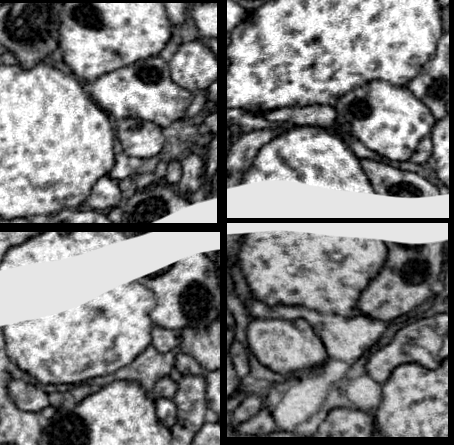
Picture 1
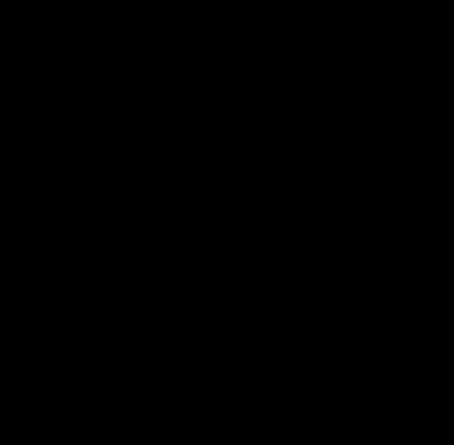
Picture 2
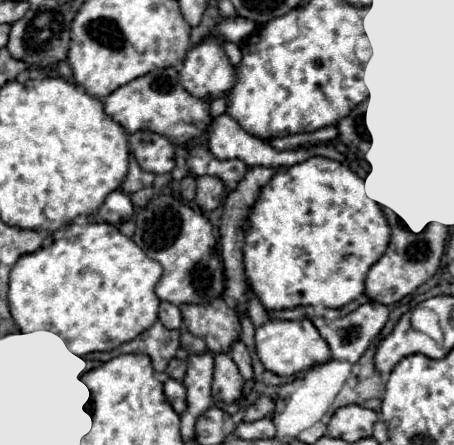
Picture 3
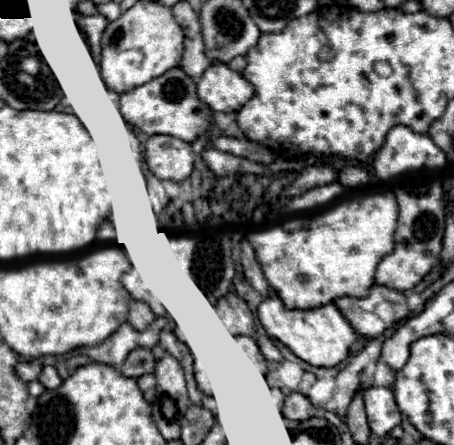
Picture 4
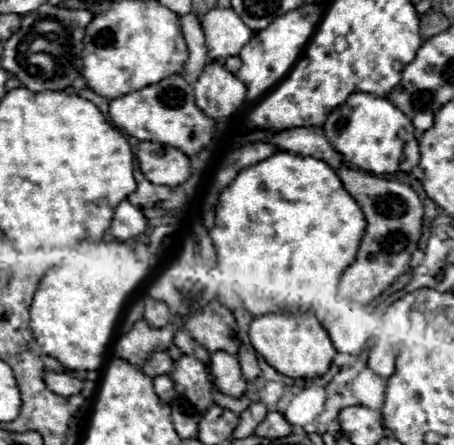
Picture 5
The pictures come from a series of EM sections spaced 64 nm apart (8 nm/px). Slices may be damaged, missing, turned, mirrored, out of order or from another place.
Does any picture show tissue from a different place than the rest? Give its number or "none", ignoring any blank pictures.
none

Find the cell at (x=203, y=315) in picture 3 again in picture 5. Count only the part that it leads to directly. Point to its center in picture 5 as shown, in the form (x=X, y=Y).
(x=216, y=331)

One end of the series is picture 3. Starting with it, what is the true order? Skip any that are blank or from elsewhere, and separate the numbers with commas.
3, 1, 5, 4

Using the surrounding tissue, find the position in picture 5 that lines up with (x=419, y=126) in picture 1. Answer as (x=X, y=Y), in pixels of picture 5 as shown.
(x=404, y=135)

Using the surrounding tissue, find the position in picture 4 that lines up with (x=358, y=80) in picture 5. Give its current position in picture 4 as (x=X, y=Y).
(x=401, y=110)

